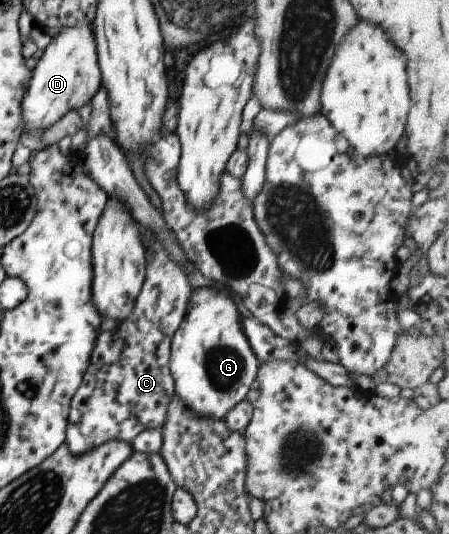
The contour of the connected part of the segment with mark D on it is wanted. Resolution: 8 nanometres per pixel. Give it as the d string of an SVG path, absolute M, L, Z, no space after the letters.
M93 24L65 27L46 47L37 62L22 100L24 132L39 134L63 118L69 111L78 111L95 96L102 84L102 74Z

